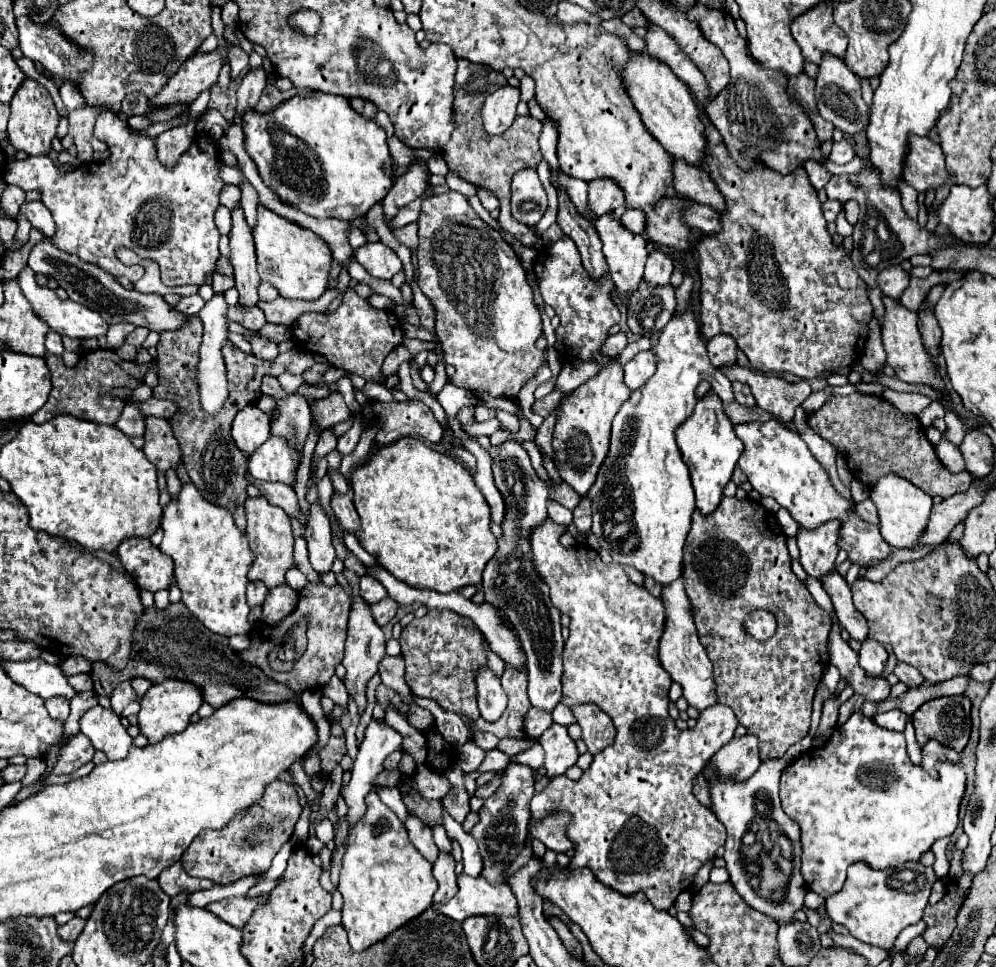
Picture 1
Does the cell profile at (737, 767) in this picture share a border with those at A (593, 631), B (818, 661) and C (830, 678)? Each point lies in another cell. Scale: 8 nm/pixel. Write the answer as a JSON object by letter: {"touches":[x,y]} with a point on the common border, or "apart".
{"A":{"touches":[721,748]},"B":{"touches":[758,744]},"C":"apart"}

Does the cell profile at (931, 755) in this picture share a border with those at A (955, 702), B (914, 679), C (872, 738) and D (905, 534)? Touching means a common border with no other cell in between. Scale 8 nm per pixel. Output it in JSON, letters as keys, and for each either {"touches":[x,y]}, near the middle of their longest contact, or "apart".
{"A":{"touches":[942,745]},"B":"apart","C":{"touches":[938,770]},"D":"apart"}

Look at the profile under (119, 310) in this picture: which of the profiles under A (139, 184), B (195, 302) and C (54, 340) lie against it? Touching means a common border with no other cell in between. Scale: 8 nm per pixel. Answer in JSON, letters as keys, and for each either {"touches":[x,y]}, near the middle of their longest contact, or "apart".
{"A":{"touches":[83,259]},"B":{"touches":[179,311]},"C":"apart"}

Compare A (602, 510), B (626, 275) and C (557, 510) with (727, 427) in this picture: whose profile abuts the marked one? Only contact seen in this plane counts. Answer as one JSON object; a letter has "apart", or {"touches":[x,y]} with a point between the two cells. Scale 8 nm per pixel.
{"A":{"touches":[681,454]},"B":"apart","C":"apart"}

